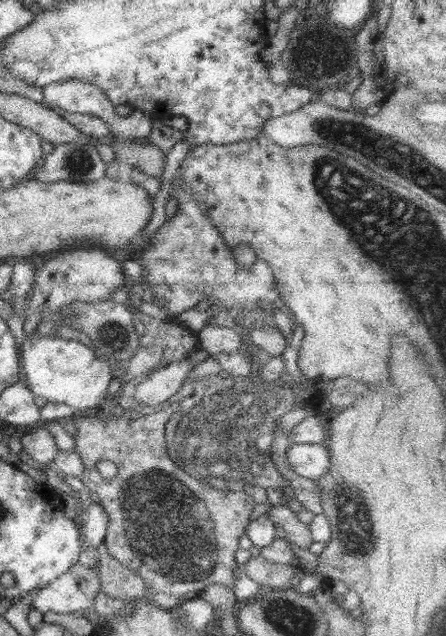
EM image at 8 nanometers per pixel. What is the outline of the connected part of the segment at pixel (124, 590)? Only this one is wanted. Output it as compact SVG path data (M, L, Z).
M104 544L97 547L98 560L100 560L101 592L108 598L134 601L136 599L146 598L146 583L132 569L121 565L114 560L106 549Z

